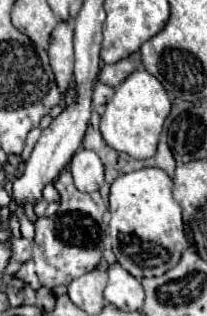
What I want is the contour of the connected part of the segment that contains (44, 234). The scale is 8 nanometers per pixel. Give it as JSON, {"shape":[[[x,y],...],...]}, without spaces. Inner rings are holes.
{"shape":[[[64,170],[56,180],[54,188],[60,194],[60,208],[58,216],[46,218],[40,216],[34,222],[36,236],[34,236],[34,254],[28,262],[20,266],[16,272],[16,278],[28,282],[34,290],[38,288],[56,288],[60,284],[68,286],[74,278],[84,276],[86,272],[94,270],[98,262],[102,260],[102,244],[100,236],[106,230],[104,226],[104,212],[106,206],[98,192],[78,192],[78,188],[72,182],[72,174]]]}

